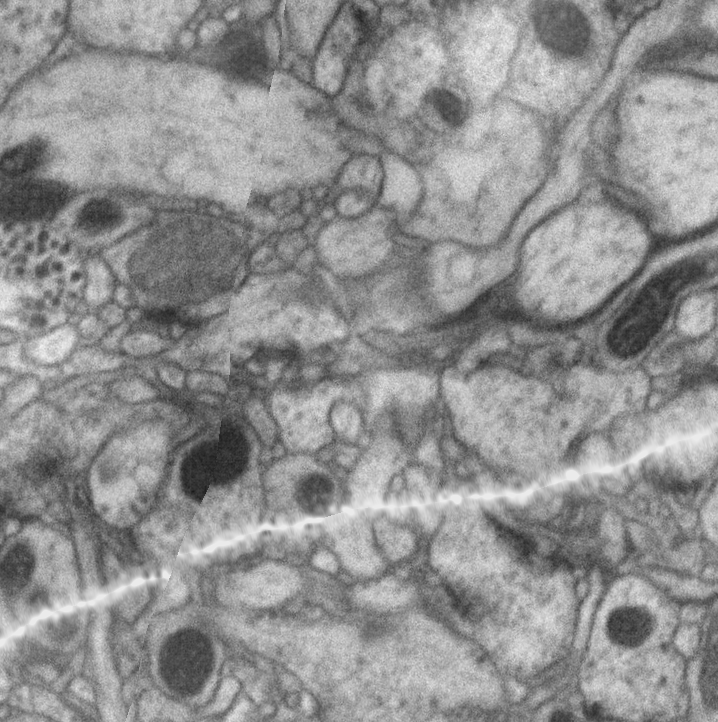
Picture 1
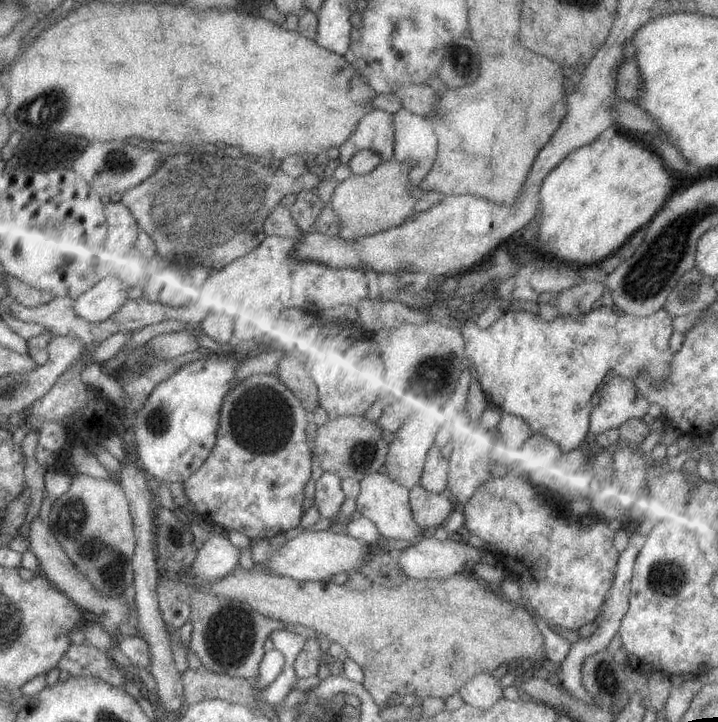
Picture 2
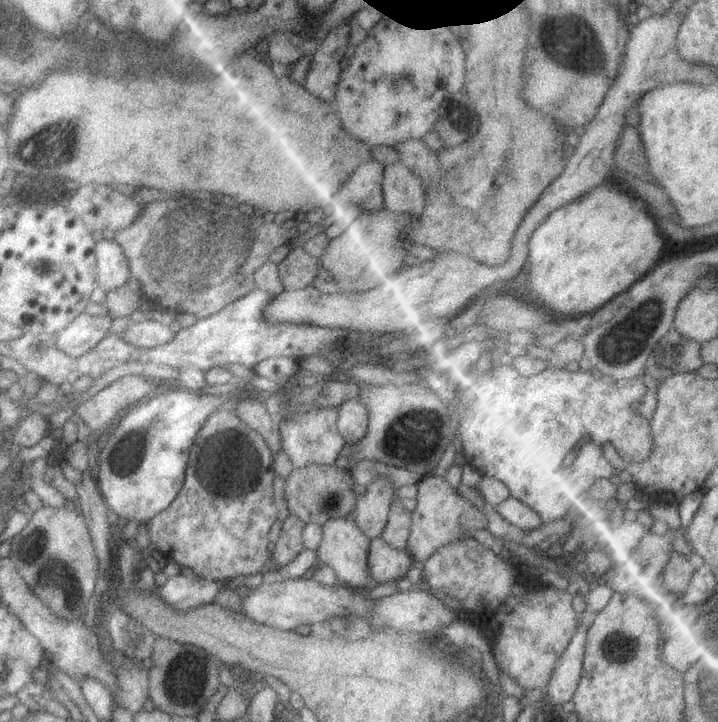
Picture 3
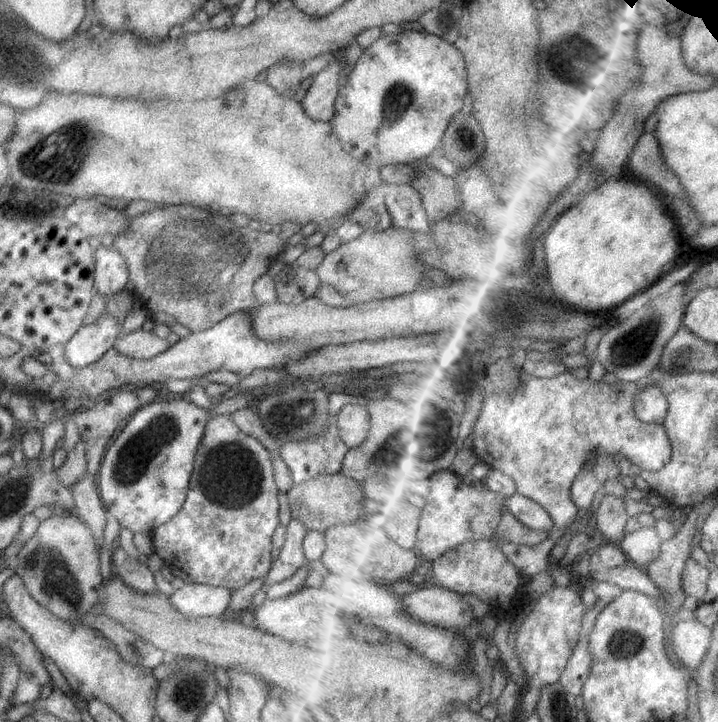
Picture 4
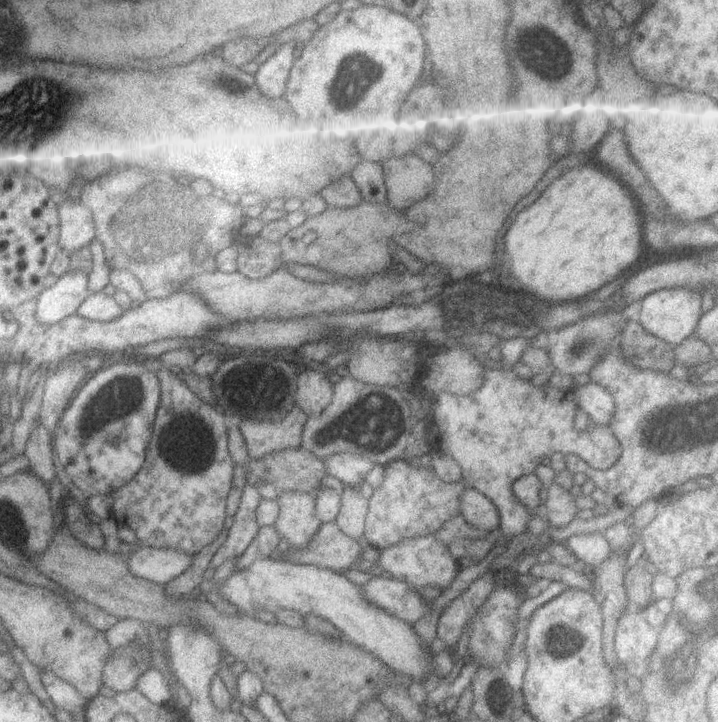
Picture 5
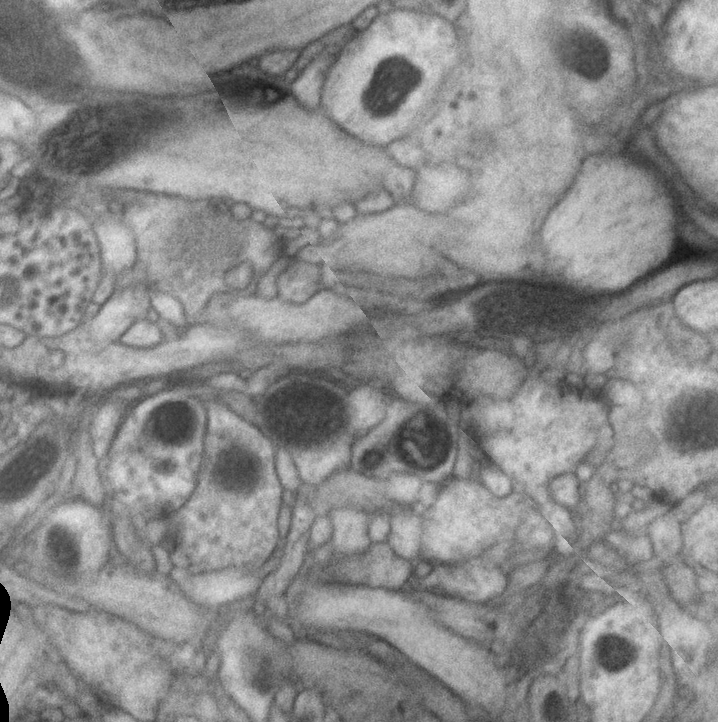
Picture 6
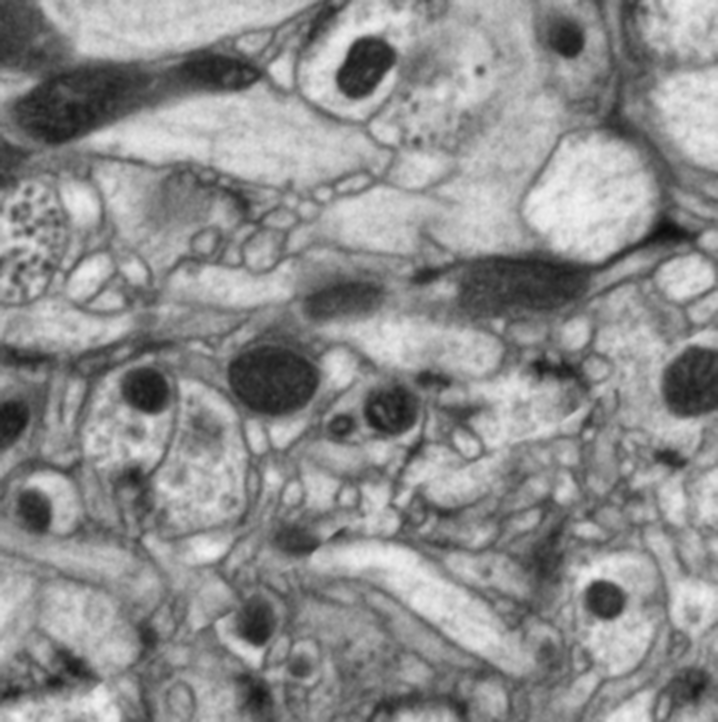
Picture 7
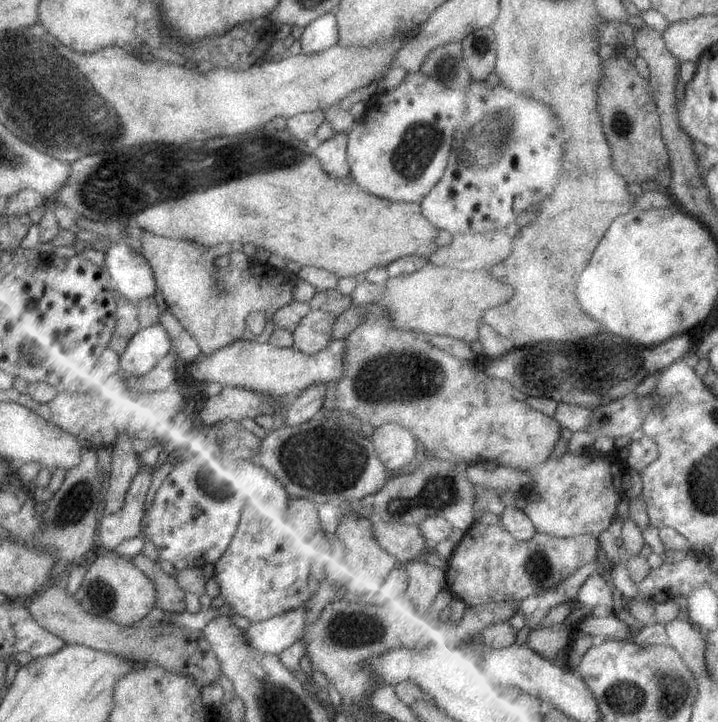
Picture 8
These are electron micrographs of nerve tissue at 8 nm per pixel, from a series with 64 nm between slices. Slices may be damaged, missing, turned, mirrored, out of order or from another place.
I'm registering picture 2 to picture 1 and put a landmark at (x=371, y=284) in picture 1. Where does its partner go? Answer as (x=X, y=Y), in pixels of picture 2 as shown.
(x=389, y=239)

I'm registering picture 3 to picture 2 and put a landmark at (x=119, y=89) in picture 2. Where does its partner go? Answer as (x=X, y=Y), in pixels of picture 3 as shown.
(x=117, y=132)

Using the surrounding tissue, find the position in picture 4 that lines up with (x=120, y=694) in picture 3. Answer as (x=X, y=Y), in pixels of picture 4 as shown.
(x=122, y=707)

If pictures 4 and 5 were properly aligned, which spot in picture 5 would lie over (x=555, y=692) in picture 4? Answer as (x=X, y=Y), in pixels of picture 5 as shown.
(x=492, y=686)

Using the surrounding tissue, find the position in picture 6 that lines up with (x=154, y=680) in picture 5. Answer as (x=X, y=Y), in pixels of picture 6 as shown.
(x=210, y=705)

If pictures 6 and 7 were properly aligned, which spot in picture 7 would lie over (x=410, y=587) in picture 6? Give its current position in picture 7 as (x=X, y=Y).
(x=404, y=536)

